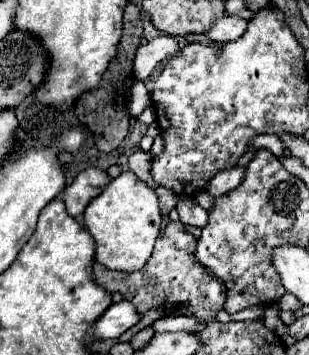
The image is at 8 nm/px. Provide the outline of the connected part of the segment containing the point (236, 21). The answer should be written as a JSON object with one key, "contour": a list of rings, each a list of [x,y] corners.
{"contour":[[[226,16],[212,26],[208,36],[216,42],[232,42],[232,40],[238,40],[246,32],[246,26],[248,26],[248,20],[238,18],[238,16]]]}

